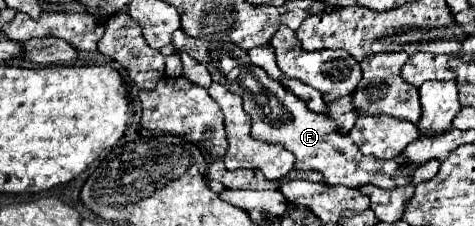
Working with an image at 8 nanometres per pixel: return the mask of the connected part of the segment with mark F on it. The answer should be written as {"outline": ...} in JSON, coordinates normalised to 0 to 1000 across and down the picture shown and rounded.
{"outline":[[[373,128],[364,146],[364,208],[373,226],[389,226],[402,252],[411,252],[419,279],[427,279],[440,323],[448,332],[448,358],[465,367],[495,420],[512,438],[512,473],[520,509],[528,518],[528,580],[533,615],[558,624],[558,633],[587,633],[600,659],[608,659],[621,686],[621,748],[646,748],[667,757],[684,783],[684,810],[693,819],[722,819],[722,827],[760,827],[760,819],[794,819],[811,836],[827,836],[832,819],[857,819],[861,774],[869,757],[844,757],[844,695],[802,712],[777,686],[760,686],[752,642],[726,597],[709,588],[709,544],[701,518],[684,518],[676,500],[651,491],[642,447],[621,429],[617,412],[604,412],[592,367],[566,350],[558,314],[537,296],[520,235],[503,217],[491,190],[457,190],[423,181],[411,164],[398,164],[385,128]]]}

